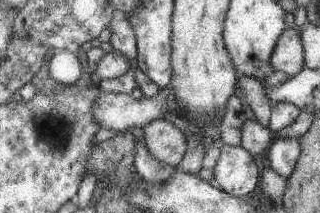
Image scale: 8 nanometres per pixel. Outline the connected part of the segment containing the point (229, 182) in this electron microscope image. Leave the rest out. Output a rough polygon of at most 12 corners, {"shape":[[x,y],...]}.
{"shape":[[243,145],[222,149],[215,173],[231,195],[255,195],[262,176]]}

